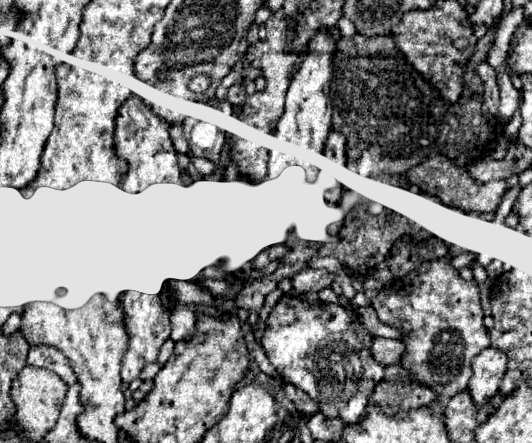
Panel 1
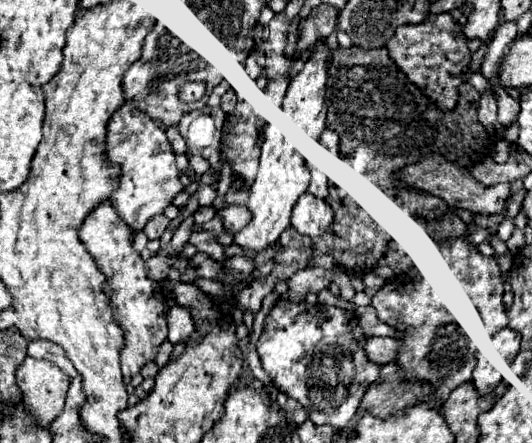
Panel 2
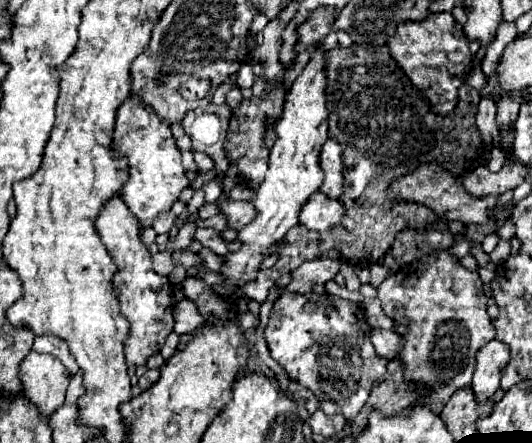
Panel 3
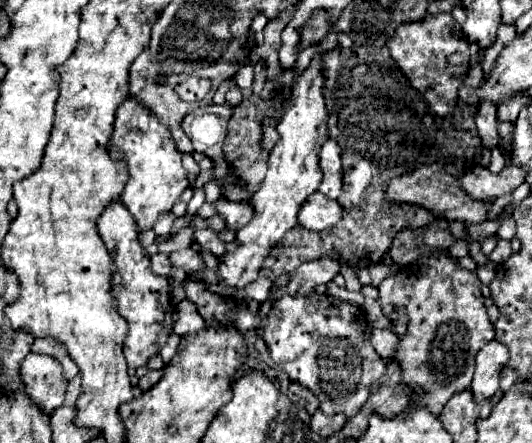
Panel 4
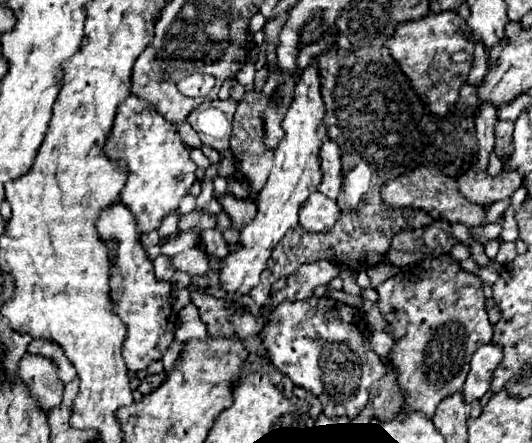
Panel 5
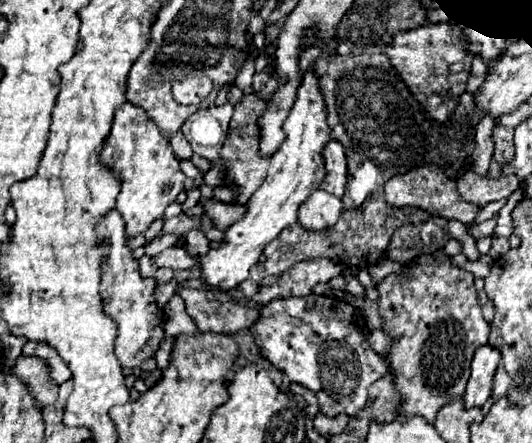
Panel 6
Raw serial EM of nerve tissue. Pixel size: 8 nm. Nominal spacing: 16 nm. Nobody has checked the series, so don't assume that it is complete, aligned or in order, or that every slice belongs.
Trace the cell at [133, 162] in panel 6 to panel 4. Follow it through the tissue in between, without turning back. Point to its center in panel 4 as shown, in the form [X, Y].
[156, 178]

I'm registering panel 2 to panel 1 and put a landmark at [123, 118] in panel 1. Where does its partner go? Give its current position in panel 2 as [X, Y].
[116, 124]

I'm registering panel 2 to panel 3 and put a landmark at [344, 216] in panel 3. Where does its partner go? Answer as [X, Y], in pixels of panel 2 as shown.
[332, 220]

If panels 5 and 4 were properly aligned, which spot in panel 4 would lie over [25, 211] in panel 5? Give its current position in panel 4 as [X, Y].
[33, 210]

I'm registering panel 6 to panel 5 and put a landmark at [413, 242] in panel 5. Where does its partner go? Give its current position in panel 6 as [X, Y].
[412, 237]

